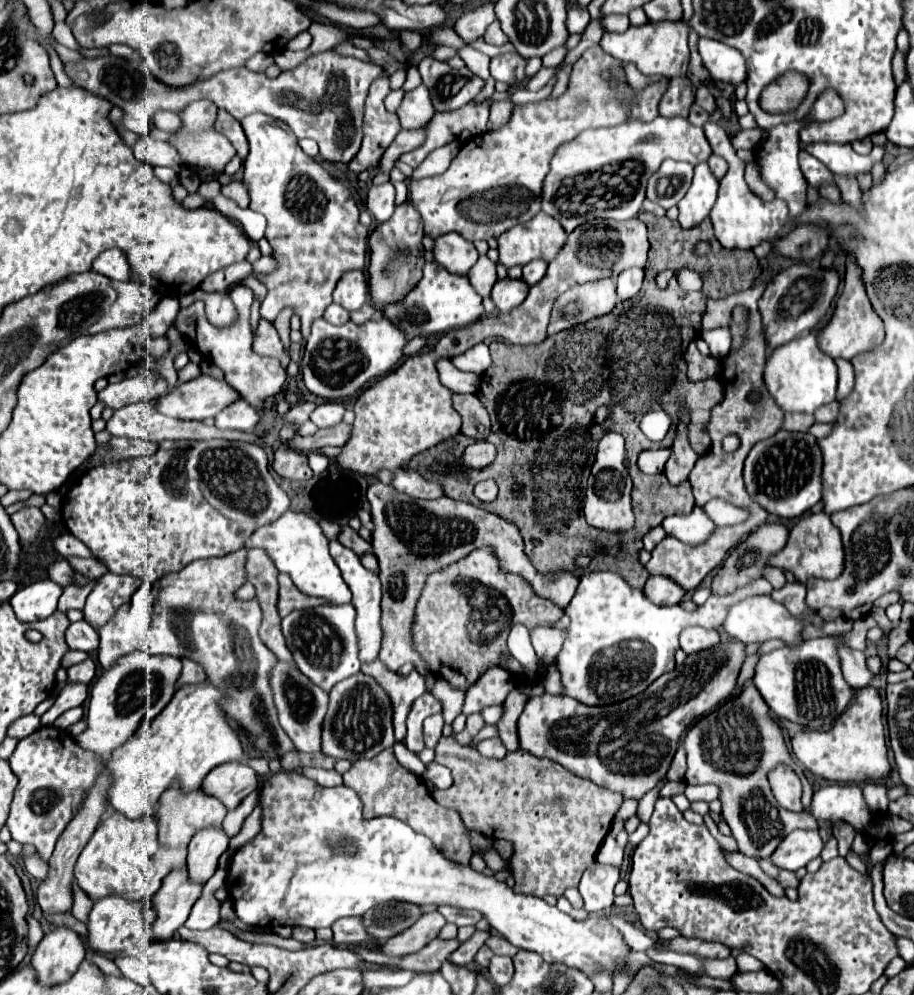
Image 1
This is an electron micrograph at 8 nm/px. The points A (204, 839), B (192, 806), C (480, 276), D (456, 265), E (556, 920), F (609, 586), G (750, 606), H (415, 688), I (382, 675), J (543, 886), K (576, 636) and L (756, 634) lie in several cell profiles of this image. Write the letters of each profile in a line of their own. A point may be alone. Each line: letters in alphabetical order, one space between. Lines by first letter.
A
B
C
D
E
F K
G L
H I
J

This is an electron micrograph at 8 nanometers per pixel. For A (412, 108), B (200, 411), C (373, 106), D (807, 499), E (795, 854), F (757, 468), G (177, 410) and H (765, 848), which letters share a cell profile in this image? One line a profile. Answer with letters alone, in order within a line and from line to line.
A
B G
C
D F
E
H

